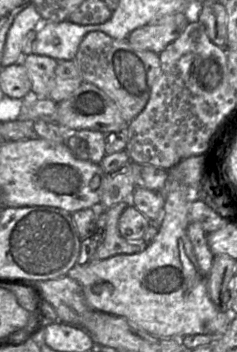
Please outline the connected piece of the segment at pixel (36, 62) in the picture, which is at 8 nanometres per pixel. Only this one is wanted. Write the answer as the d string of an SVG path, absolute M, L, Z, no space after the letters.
M30 54L23 56L17 64L25 66L31 81L31 91L40 99L50 99L49 94L55 86L55 69L58 61L48 56Z

